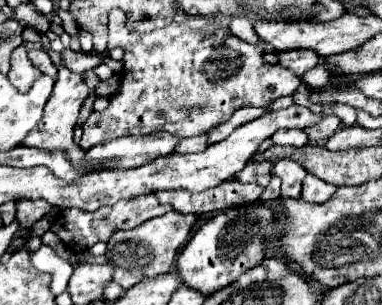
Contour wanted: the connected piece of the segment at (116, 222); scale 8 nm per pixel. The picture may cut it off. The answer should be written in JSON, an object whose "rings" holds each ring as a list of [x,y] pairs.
{"rings":[[[152,195],[152,197],[136,197],[136,201],[118,201],[116,205],[98,209],[94,213],[88,213],[88,211],[82,211],[82,209],[64,209],[56,217],[56,221],[52,225],[52,231],[60,237],[62,243],[66,243],[66,245],[78,243],[78,251],[84,251],[84,249],[90,249],[98,241],[106,243],[112,237],[112,233],[118,231],[118,229],[138,227],[148,219],[154,219],[158,215],[168,213],[170,209],[172,209],[172,205],[160,205],[156,195]]]}

